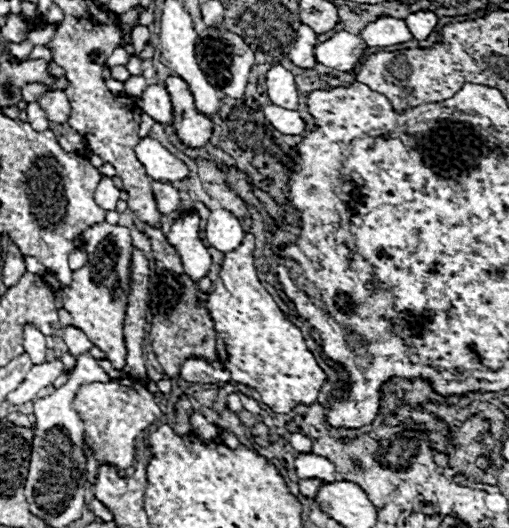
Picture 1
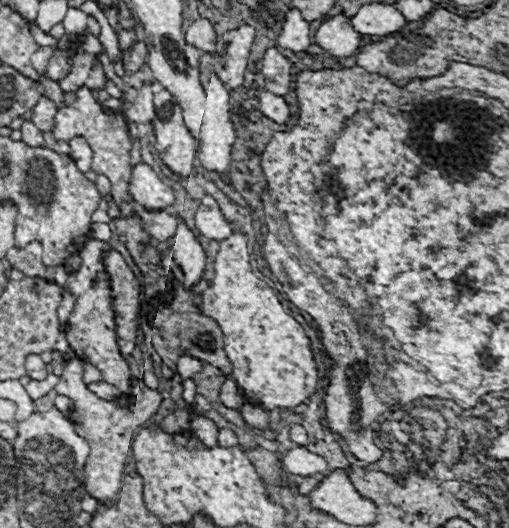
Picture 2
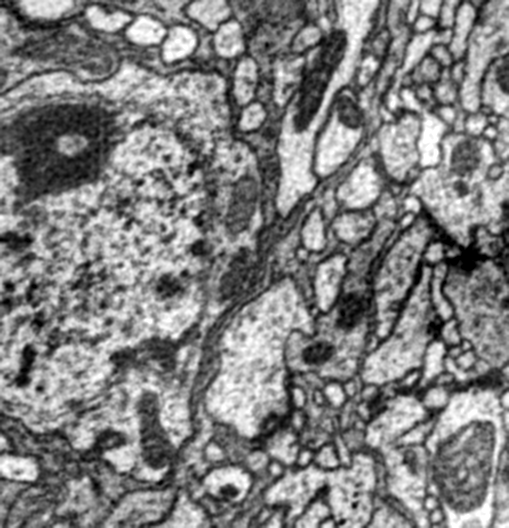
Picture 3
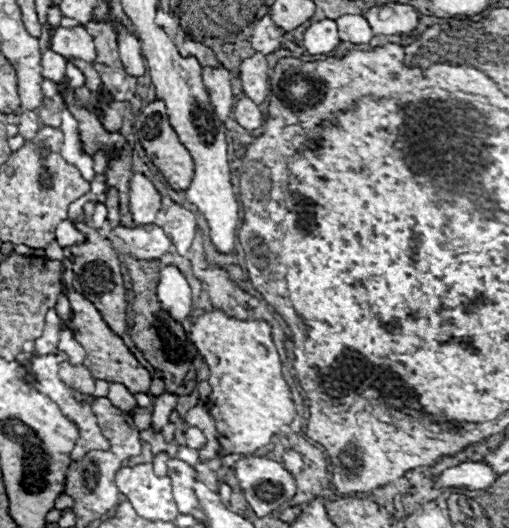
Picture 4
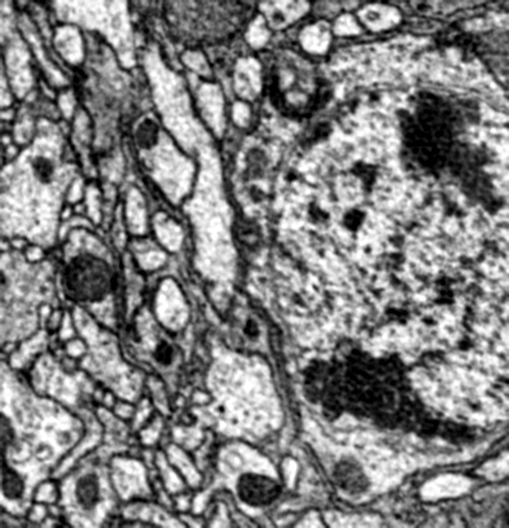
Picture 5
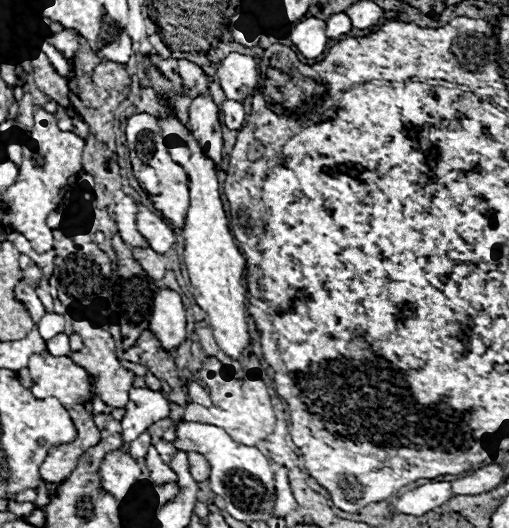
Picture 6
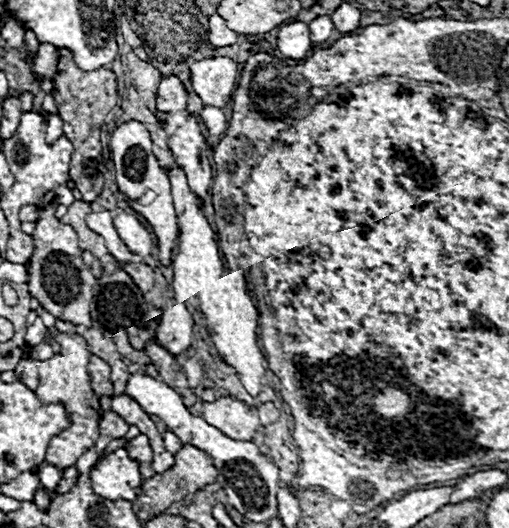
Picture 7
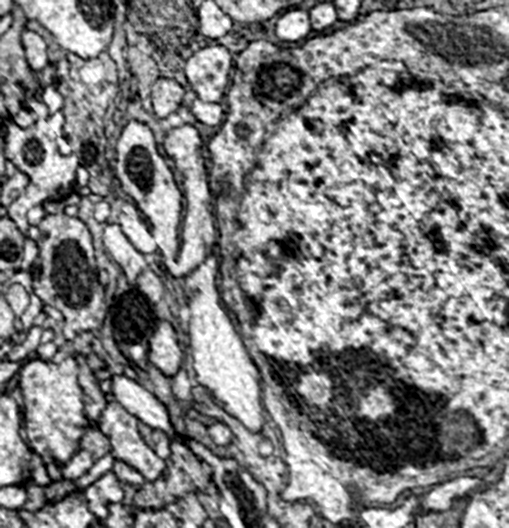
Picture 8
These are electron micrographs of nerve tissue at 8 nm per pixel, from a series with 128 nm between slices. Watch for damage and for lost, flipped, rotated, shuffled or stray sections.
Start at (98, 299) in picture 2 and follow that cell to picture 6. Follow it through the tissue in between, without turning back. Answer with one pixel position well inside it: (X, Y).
(112, 382)

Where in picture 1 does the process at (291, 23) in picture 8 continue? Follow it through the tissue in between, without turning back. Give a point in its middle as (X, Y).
(345, 50)

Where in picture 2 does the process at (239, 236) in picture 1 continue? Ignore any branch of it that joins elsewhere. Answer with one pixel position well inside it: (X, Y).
(210, 220)

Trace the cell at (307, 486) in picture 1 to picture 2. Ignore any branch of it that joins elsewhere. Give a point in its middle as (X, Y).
(306, 486)

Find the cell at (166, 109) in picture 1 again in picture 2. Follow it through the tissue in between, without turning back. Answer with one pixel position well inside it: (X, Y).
(143, 111)

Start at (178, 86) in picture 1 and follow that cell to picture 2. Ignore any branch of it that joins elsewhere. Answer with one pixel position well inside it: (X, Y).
(176, 146)

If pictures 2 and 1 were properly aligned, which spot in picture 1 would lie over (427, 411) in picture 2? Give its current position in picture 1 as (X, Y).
(424, 424)

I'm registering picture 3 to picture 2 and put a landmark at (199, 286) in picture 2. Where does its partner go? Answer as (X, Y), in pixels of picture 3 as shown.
(312, 299)

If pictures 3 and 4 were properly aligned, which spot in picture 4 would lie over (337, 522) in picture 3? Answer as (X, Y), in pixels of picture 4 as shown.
(171, 522)

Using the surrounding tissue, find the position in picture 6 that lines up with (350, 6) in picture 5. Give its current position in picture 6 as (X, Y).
(350, 6)

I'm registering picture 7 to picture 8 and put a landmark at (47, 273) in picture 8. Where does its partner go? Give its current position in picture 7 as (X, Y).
(30, 272)

